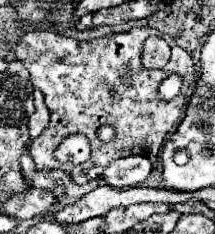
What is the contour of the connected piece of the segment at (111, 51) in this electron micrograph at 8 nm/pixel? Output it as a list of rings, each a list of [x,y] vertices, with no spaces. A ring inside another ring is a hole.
[[[133,28],[127,34],[115,34],[91,42],[77,42],[51,30],[31,30],[25,32],[17,44],[17,60],[21,60],[31,74],[33,86],[45,94],[45,106],[51,112],[47,128],[31,144],[35,170],[59,164],[53,152],[63,138],[71,134],[85,134],[91,142],[91,158],[85,164],[65,166],[77,185],[95,180],[103,168],[119,156],[145,156],[155,168],[163,142],[183,114],[189,88],[195,86],[195,80],[199,78],[199,70],[195,68],[189,52],[179,48],[169,34],[155,28]],[[149,36],[159,36],[171,46],[171,60],[165,68],[147,70],[141,64],[141,48]],[[171,74],[179,74],[183,78],[183,88],[173,100],[163,100],[159,96],[159,84]],[[103,124],[109,124],[115,130],[111,142],[101,142],[97,138],[97,128]]]

